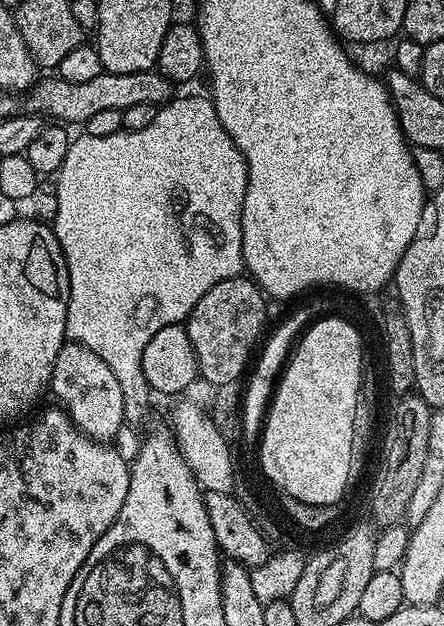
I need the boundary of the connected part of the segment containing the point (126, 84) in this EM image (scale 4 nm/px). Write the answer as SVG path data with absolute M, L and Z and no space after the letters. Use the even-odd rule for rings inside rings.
M102 70L100 77L84 81L80 85L57 77L44 79L35 82L25 96L25 99L27 98L25 110L43 117L51 115L54 118L51 120L61 121L66 125L71 125L70 123L85 125L88 117L100 113L103 109L123 111L132 105L148 105L149 103L161 105L167 102L172 95L170 80L164 78L157 70L141 71L140 73L108 73Z

